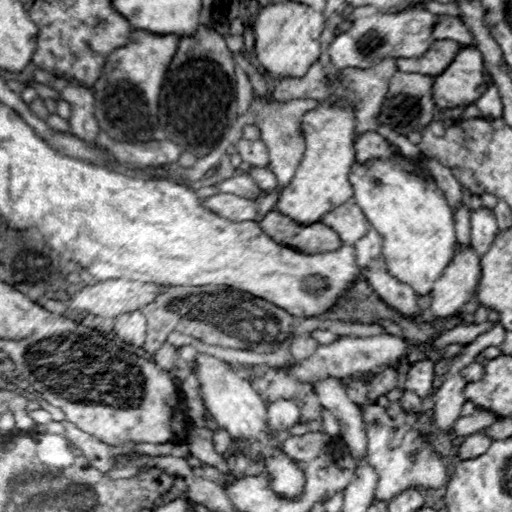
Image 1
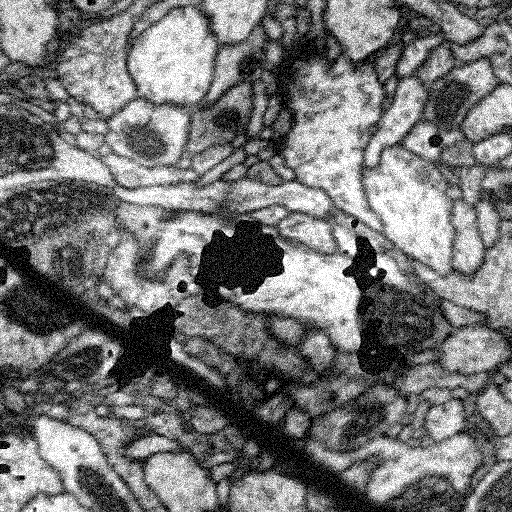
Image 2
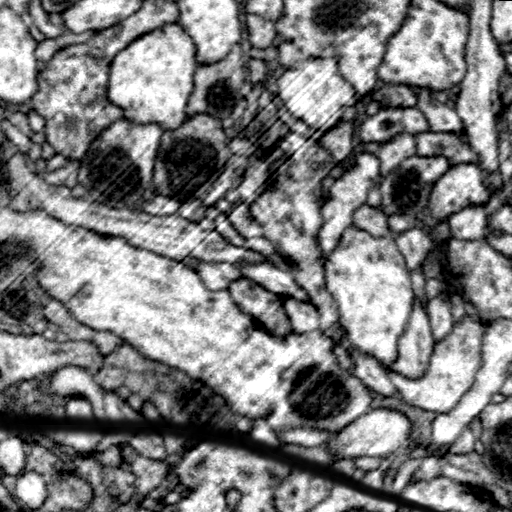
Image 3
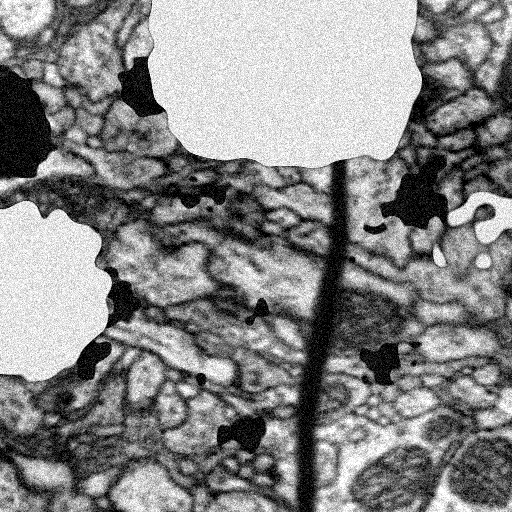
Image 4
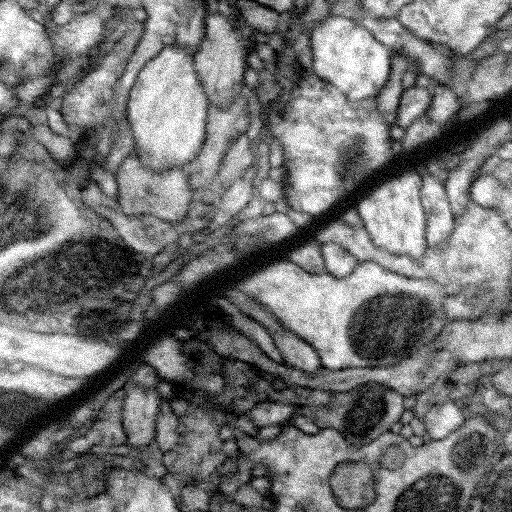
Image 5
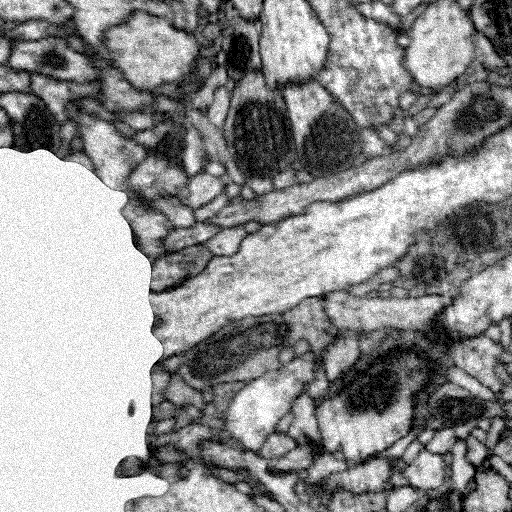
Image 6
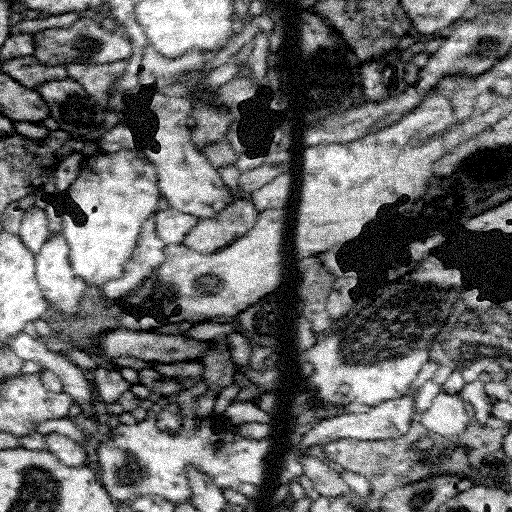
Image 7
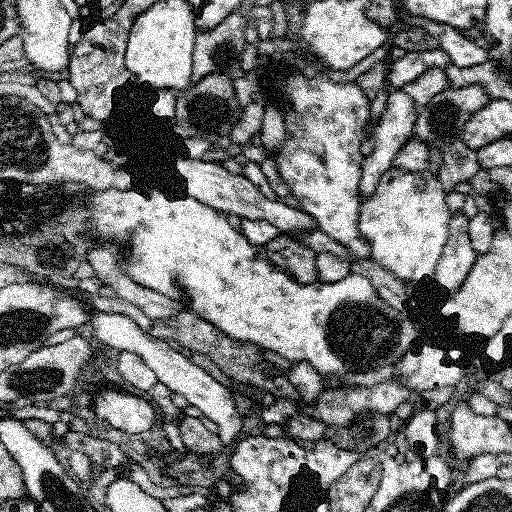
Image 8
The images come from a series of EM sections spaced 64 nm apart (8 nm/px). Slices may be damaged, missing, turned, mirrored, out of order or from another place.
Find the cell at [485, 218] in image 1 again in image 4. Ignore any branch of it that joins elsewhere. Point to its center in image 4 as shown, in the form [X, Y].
[451, 188]

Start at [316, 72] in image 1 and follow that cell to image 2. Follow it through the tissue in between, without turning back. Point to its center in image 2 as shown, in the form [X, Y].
[386, 66]

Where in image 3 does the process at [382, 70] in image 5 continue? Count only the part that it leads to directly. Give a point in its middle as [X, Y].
[314, 91]

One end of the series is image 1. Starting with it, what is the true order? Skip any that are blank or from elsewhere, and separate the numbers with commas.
1, 7, 6, 3, 8, 2, 4, 5

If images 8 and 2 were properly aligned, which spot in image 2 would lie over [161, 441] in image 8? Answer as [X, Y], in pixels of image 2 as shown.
[197, 408]

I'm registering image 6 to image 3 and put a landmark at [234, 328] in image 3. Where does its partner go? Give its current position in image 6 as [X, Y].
[202, 287]

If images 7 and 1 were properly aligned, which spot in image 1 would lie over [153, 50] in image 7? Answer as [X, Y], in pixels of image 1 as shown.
[316, 60]

